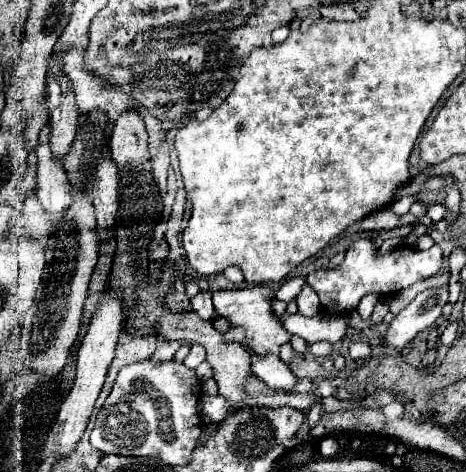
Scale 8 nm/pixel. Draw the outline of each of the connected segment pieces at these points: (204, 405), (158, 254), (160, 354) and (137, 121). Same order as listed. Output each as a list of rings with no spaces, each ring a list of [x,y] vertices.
[[[202,395],[200,397],[200,415],[204,421],[218,423],[228,413],[228,399],[222,395]]]
[[[154,241],[150,245],[148,255],[150,255],[152,261],[160,261],[160,259],[164,261],[164,259],[168,259],[168,243],[166,241]]]
[[[166,341],[162,345],[158,345],[156,353],[152,355],[152,361],[154,363],[162,363],[162,361],[170,361],[174,357],[174,353],[180,349],[180,341]]]
[[[124,111],[120,119],[114,123],[114,131],[110,137],[112,159],[120,169],[128,167],[128,163],[146,163],[148,161],[148,135],[144,129],[144,121],[138,111]]]

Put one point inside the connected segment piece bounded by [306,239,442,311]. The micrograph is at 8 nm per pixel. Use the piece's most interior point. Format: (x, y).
(362, 272)

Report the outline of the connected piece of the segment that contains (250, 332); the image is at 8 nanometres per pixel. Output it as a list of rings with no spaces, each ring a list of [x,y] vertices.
[[[254,285],[254,287],[246,287],[246,289],[230,289],[230,291],[214,291],[212,299],[214,299],[214,307],[216,311],[226,317],[232,325],[240,325],[246,329],[246,341],[244,347],[266,355],[266,353],[274,353],[278,355],[280,345],[290,341],[290,333],[276,321],[276,317],[272,315],[271,301],[275,298],[270,287],[262,287],[262,285]]]

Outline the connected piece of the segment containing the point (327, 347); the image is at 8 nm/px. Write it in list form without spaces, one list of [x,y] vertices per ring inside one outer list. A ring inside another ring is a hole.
[[[326,341],[312,343],[308,349],[310,349],[310,353],[312,353],[314,357],[320,357],[320,359],[326,359],[326,357],[330,357],[330,355],[332,355],[332,345],[330,345],[330,343],[326,343]]]

